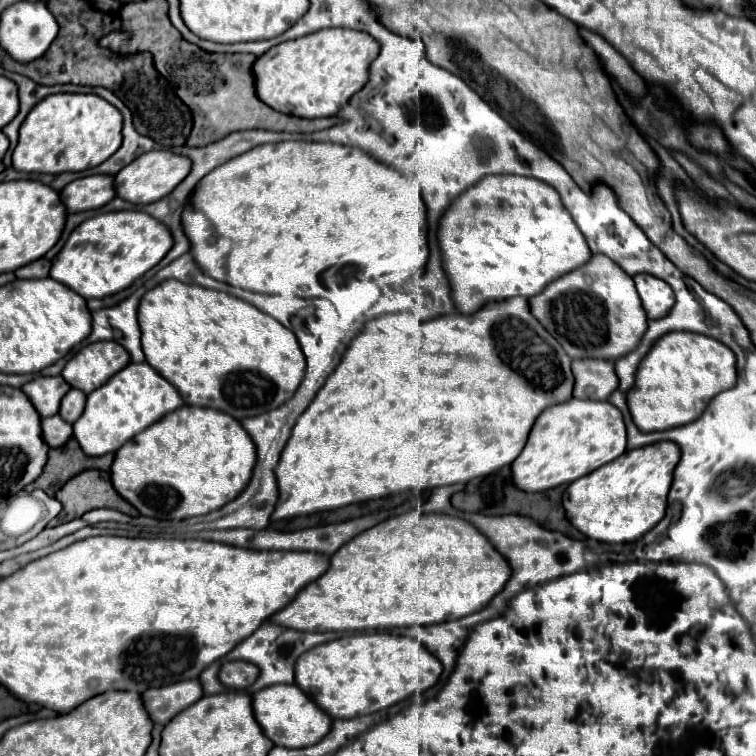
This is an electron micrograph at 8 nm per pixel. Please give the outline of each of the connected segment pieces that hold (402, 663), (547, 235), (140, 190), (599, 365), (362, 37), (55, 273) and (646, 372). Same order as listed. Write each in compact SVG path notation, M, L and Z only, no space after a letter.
M371 631L354 635L359 636L348 636L318 645L296 660L296 684L332 718L356 718L376 713L398 704L400 700L416 692L426 692L438 682L442 674L442 664L418 640L391 631Z
M486 176L482 178L476 186L468 188L466 192L462 192L462 196L458 196L454 200L454 204L450 204L450 208L444 212L444 216L440 218L440 230L438 230L438 240L440 240L440 246L442 246L442 258L444 258L444 270L448 274L448 280L450 280L450 286L452 286L452 300L456 304L456 308L462 312L462 314L470 314L470 312L476 312L478 308L482 308L484 304L488 302L498 302L498 300L506 300L510 296L534 296L538 292L542 292L542 288L546 288L546 284L554 282L556 278L564 276L566 272L572 272L574 268L586 264L592 256L580 228L576 226L576 222L572 220L570 212L566 210L566 206L562 204L560 200L560 194L546 182L542 180L536 180L536 178L526 178L526 176Z
M152 150L138 156L126 168L116 174L116 192L120 198L134 202L134 204L150 204L168 196L188 174L192 168L192 160L186 156L168 152L168 150Z
M572 360L576 378L574 396L588 400L608 400L618 388L618 376L612 360Z
M330 28L282 42L256 58L252 66L254 92L270 108L300 118L334 116L368 80L368 68L378 56L378 42L364 32Z
M140 210L98 214L82 222L52 260L50 276L78 292L82 298L104 298L128 288L136 278L154 268L174 246L170 228Z
M668 332L652 346L652 350L640 362L640 368L636 372L636 384L628 392L628 406L630 406L636 426L642 432L668 430L668 428L684 426L700 418L708 402L718 392L728 390L734 384L736 384L736 356L726 344L718 342L716 338L696 334L696 332Z

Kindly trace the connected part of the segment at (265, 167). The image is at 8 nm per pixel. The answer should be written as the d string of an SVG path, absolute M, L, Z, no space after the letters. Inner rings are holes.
M278 142L278 144L264 144L264 146L256 146L250 152L244 152L242 156L228 160L226 164L222 164L222 168L216 168L214 172L210 172L210 176L206 176L206 180L202 180L202 184L198 186L198 192L194 192L194 200L190 202L190 208L186 208L186 216L182 216L184 220L184 228L186 228L186 236L192 242L192 256L194 260L198 260L200 268L208 272L208 276L228 282L232 286L244 288L244 290L252 290L252 292L260 292L260 294L278 294L278 280L282 280L282 288L286 288L286 294L292 296L302 296L302 298L328 298L340 316L344 316L346 326L352 332L360 332L362 328L358 328L358 316L366 316L366 308L370 308L370 300L372 300L372 284L376 284L374 280L380 280L380 276L376 274L372 276L362 276L358 270L360 266L382 266L382 270L386 270L386 274L392 272L422 272L422 268L426 268L428 256L430 256L430 248L428 248L428 224L426 224L426 204L422 194L412 186L412 182L402 176L400 172L396 172L394 168L390 168L388 164L372 158L370 154L354 148L354 146L342 146L342 144L332 144L332 142ZM402 224L406 224L406 238L402 238Z

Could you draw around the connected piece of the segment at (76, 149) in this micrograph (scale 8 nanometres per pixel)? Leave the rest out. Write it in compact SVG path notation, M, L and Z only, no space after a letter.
M50 94L40 100L20 128L12 166L20 172L82 172L108 160L122 144L122 114L96 94Z

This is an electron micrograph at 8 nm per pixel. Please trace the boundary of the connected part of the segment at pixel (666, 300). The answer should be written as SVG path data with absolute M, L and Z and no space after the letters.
M636 274L634 284L650 320L664 318L676 302L672 288L652 274Z

